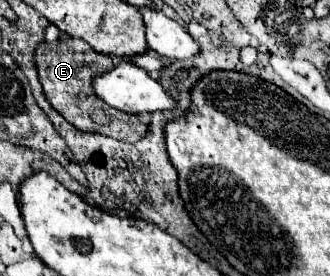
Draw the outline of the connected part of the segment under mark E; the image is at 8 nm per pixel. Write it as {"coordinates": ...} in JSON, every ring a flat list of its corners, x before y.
{"coordinates":[[69,37,57,39,53,43,41,43,35,59,39,79,43,83,43,91,49,103,77,129,109,135,125,143,137,143,141,137,145,137,145,133,149,133,149,119,141,119,139,115,127,115,119,109,105,105,105,101,93,97,93,77,97,77,97,73,105,73,105,69,113,69,115,65,109,55,101,55,95,49,91,49,85,41]]}

